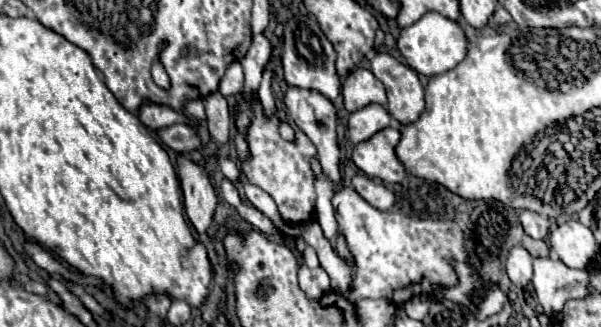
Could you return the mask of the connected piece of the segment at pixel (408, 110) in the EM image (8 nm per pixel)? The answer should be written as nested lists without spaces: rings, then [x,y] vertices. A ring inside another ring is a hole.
[[[388,54],[374,56],[370,60],[370,70],[386,86],[386,110],[400,128],[416,122],[424,110],[424,88],[418,74]]]

